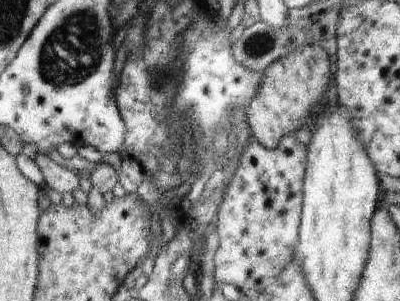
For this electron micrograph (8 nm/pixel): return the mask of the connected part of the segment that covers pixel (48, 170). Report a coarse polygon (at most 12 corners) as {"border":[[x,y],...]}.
{"border":[[38,151],[34,161],[59,193],[79,187],[77,172]]}

